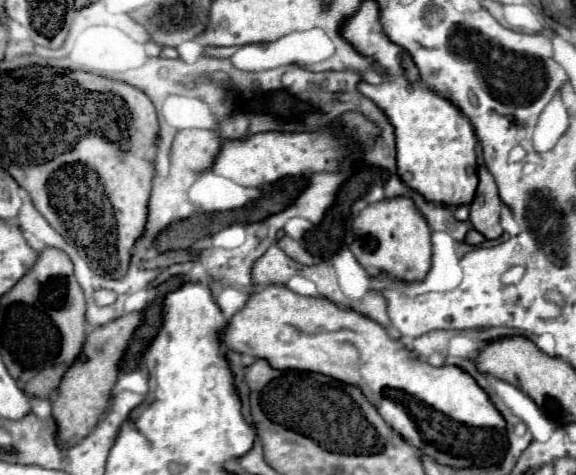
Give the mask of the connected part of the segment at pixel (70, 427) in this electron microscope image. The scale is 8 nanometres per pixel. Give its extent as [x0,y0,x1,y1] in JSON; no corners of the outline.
[53,311,145,449]

